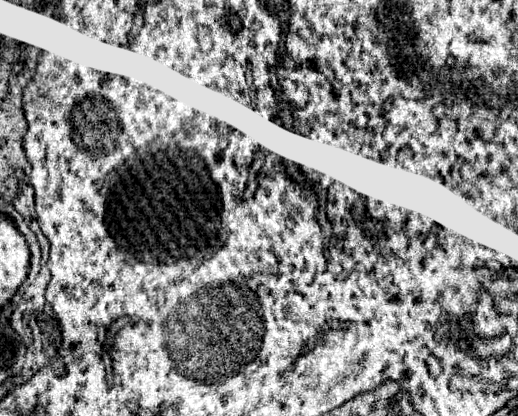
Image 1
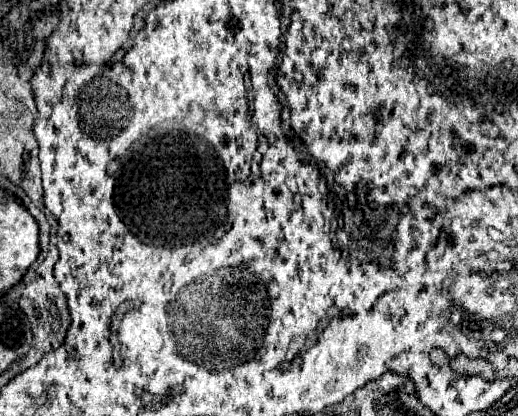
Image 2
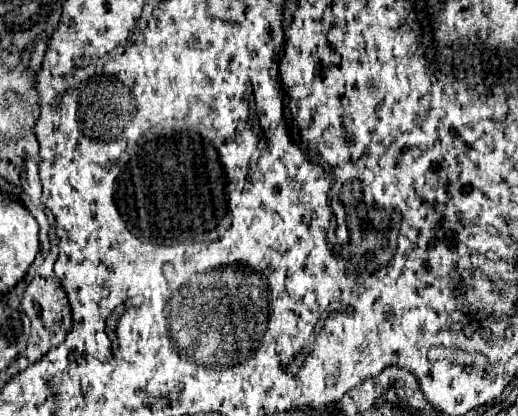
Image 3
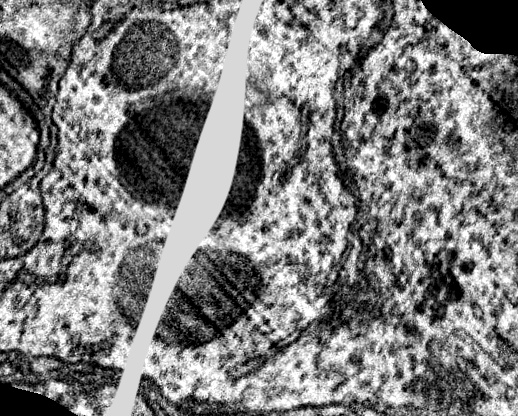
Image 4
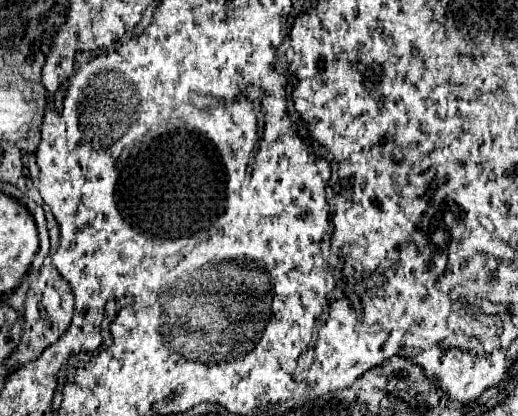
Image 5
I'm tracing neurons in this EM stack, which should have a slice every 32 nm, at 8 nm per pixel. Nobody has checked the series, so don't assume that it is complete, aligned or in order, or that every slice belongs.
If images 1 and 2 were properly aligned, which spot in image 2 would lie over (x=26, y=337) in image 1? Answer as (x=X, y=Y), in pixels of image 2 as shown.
(x=34, y=319)

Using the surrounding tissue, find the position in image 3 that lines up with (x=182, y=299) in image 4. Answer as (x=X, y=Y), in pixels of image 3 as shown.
(x=212, y=321)

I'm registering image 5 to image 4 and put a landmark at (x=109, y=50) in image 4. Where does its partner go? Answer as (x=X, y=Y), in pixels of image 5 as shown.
(x=71, y=115)

